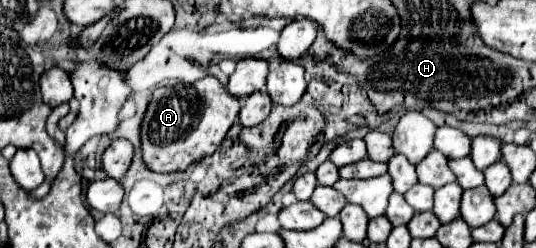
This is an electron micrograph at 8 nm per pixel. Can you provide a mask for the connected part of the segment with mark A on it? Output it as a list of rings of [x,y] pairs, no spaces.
[[[205,77],[191,85],[179,83],[175,87],[159,87],[151,97],[141,127],[143,161],[157,173],[185,171],[191,163],[201,161],[221,145],[239,109],[239,97],[231,95],[215,77]]]

